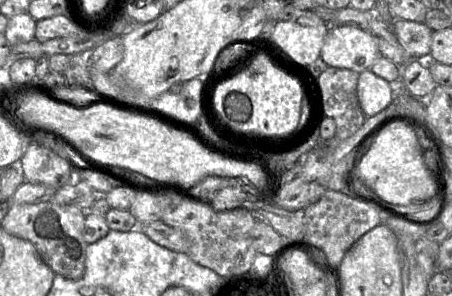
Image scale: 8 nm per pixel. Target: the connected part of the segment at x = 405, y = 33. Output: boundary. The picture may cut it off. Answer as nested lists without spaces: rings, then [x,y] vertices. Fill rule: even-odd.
[[[396,19],[392,31],[401,43],[406,62],[429,59],[433,31],[424,23]]]

